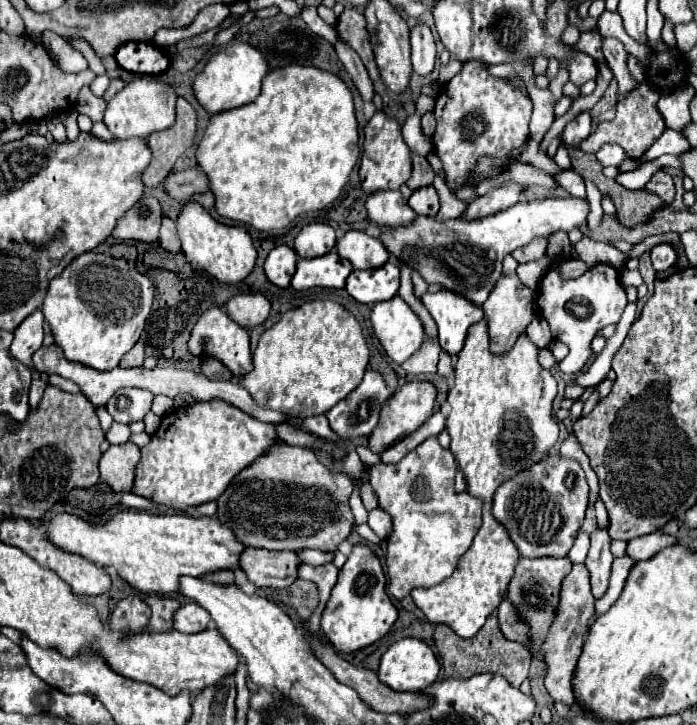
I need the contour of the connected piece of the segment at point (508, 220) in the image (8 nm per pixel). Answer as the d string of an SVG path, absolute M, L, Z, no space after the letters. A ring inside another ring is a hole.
M532 200L518 202L508 210L500 210L488 218L468 220L456 218L438 222L436 218L414 216L408 226L380 228L380 242L396 264L406 264L416 270L428 284L440 284L444 290L464 294L472 304L482 306L492 292L496 280L502 276L502 258L516 248L526 246L536 236L550 236L552 232L570 232L578 228L588 216L588 200Z

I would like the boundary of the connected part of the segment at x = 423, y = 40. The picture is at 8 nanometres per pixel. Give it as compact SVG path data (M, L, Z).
M414 26L410 30L410 52L412 70L420 76L432 74L436 66L436 44L428 26Z

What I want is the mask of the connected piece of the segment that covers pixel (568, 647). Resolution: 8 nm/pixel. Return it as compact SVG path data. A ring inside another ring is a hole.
M574 564L560 588L560 610L556 612L556 622L552 622L552 630L548 632L548 638L544 638L544 662L546 662L544 686L554 700L560 700L568 706L574 704L570 680L572 680L572 672L576 668L578 656L582 654L582 646L584 646L592 618L594 618L594 596L590 592L588 568L584 564Z

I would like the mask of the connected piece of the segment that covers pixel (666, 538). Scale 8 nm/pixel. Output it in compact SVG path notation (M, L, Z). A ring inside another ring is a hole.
M656 532L656 534L648 534L648 536L640 536L640 538L634 538L630 544L628 544L628 556L634 558L636 562L638 560L648 560L652 556L656 556L662 548L668 548L672 544L678 544L680 540L676 536L670 536L666 532Z

